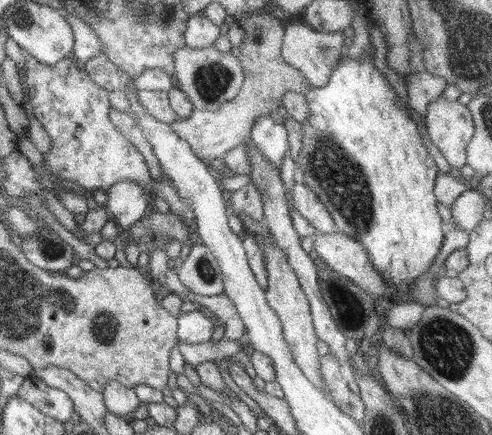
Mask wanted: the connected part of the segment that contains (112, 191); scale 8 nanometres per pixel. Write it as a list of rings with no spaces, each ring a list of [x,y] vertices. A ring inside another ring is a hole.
[[[120,181],[106,190],[106,210],[116,218],[115,222],[124,233],[148,213],[146,190],[136,181]]]

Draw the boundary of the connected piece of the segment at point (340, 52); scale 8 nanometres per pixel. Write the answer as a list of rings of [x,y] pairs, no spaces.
[[[305,23],[290,24],[284,29],[281,55],[290,66],[300,70],[312,87],[324,88],[328,84],[334,67],[342,60],[345,53],[346,46],[343,32],[319,32]]]

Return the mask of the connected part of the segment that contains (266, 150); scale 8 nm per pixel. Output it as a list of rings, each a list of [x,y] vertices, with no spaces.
[[[260,115],[250,133],[257,149],[279,170],[290,145],[287,128],[272,115]]]

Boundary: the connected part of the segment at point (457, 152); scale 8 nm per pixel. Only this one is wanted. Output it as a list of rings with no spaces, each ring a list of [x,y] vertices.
[[[440,96],[428,105],[424,123],[430,140],[438,147],[451,166],[460,169],[467,164],[467,144],[475,134],[475,124],[467,106],[460,104],[458,100],[444,100],[443,96]]]

